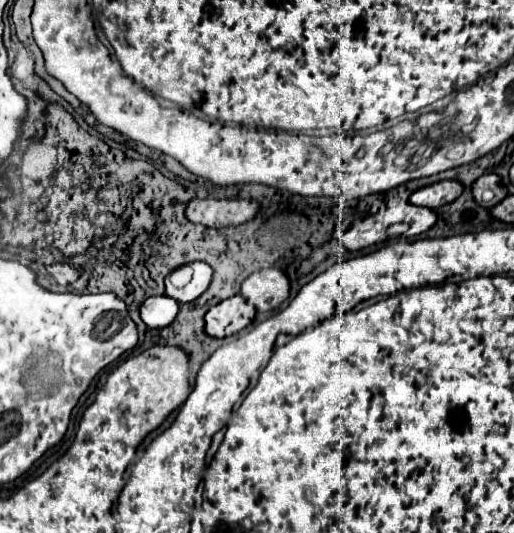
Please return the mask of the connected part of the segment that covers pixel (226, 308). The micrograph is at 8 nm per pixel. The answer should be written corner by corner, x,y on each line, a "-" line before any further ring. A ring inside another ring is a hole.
236,294
206,312
206,332
214,338
224,338
252,324
254,316
256,308
242,294

